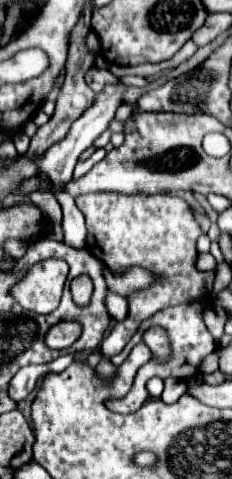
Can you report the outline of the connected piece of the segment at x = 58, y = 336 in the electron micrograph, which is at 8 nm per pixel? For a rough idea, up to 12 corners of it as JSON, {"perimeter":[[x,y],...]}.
{"perimeter":[[62,321],[46,333],[50,349],[68,349],[80,337],[76,321]]}

